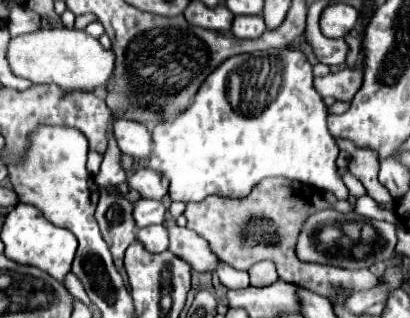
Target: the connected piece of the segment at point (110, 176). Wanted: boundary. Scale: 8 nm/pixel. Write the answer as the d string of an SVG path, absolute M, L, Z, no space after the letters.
M108 127L106 131L106 139L108 139L108 149L104 153L104 161L102 161L102 167L100 167L100 173L96 175L96 183L124 183L126 181L126 171L120 163L120 149L118 149L118 143L116 143L116 137L112 133L112 129Z

